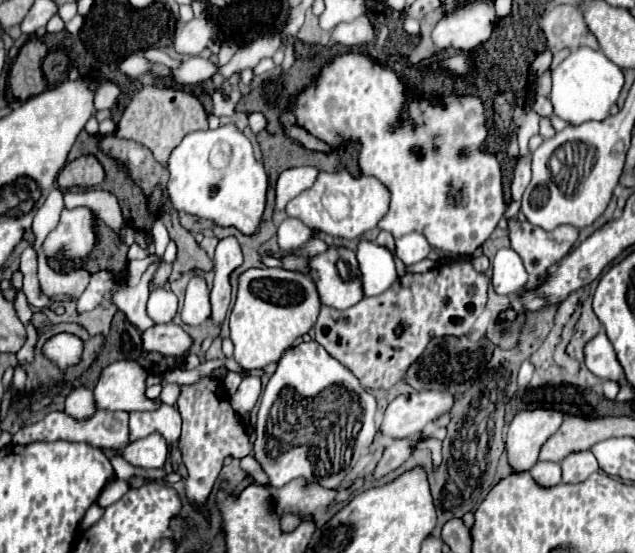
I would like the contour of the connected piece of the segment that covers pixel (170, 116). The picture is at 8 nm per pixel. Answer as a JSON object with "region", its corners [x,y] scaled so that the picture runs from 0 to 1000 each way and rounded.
{"region":[[[225,156],[219,166],[213,166],[206,188],[197,195],[181,242],[187,250],[203,250],[231,264],[241,275],[244,289],[250,289],[260,300],[269,271],[285,257],[291,242],[307,235],[326,235],[326,231],[329,231],[326,203],[320,199],[320,188],[304,170],[276,159]]]}

